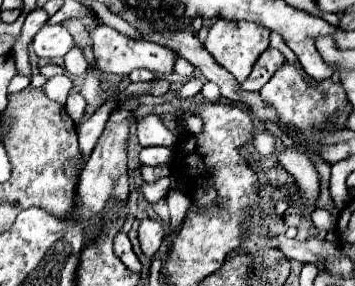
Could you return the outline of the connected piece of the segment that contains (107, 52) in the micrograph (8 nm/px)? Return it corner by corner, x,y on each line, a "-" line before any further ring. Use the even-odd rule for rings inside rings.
106,24
92,30
92,42
94,42
94,48
92,48
94,50
94,62
90,64
90,68
100,70
104,74
128,76
136,68
146,68
146,70
154,72
156,76
168,76
174,72
174,64
178,58
178,54
166,46
158,46
154,42
136,42
136,40
112,30

